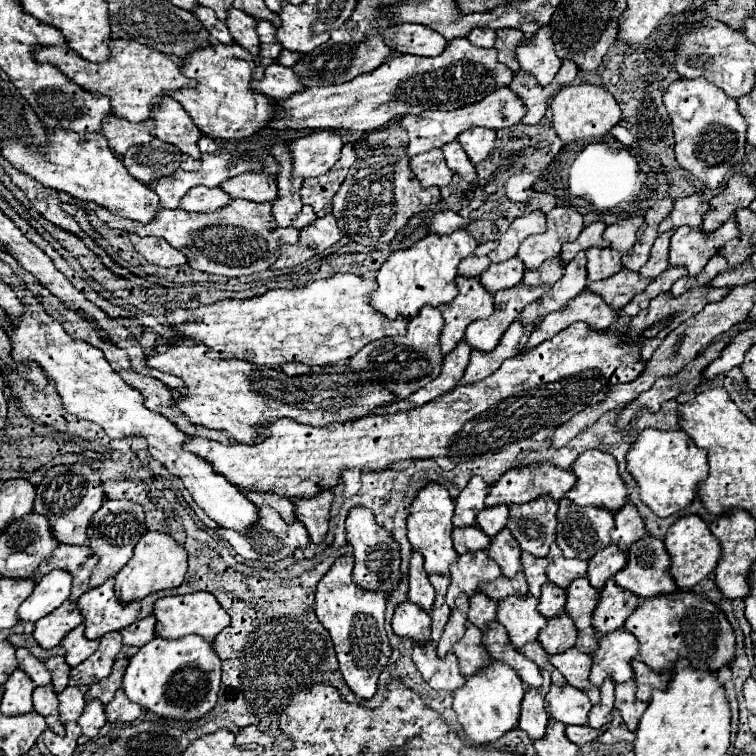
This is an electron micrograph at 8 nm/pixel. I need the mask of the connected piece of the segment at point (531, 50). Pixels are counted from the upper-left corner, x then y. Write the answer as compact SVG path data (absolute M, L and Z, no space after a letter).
M540 27L530 43L520 45L516 49L516 59L524 71L532 73L538 79L540 85L548 85L562 65L554 51L550 27Z

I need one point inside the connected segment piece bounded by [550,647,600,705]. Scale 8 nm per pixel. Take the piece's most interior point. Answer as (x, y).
(573, 664)

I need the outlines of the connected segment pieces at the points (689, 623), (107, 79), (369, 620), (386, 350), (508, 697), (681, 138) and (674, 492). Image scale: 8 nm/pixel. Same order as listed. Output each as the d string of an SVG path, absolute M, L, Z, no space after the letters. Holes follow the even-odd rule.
M674 591L642 599L636 611L624 623L624 629L632 633L638 643L638 659L654 671L674 669L676 659L688 659L692 667L718 671L722 665L734 659L734 631L718 605L710 603L704 595L692 591ZM672 597L672 599L670 599Z
M114 39L108 43L110 57L104 63L90 63L80 59L76 53L70 51L70 47L34 47L34 59L38 63L50 63L56 69L60 69L72 83L82 87L84 91L92 95L106 95L112 101L112 113L116 117L128 119L128 121L144 121L150 119L150 111L154 107L154 97L162 95L162 91L168 89L182 89L182 87L196 87L194 79L188 79L182 75L180 67L164 53L154 51L150 47L144 47L140 43L128 41L128 39Z
M342 555L338 557L328 573L320 579L316 587L316 617L318 621L328 629L336 657L340 663L340 671L344 675L346 685L356 693L358 697L370 699L376 693L376 681L384 665L388 663L388 657L392 653L390 641L384 629L384 601L386 595L382 591L366 591L354 585L352 581L352 567L354 557Z
M422 307L420 313L408 323L408 333L402 337L384 337L376 343L370 343L368 347L360 349L352 359L350 367L360 367L362 371L368 371L372 379L380 379L384 387L390 391L396 391L400 399L406 399L420 387L428 385L432 379L436 379L442 371L442 353L440 353L440 331L444 327L444 319L438 311L438 307Z
M490 661L490 665L482 667L478 673L466 679L464 687L460 687L454 693L454 711L458 715L458 721L462 723L466 735L476 743L488 743L498 737L502 737L506 731L518 725L520 717L520 703L524 695L524 683L516 675L514 669L510 669L506 663Z
M704 77L678 79L662 97L674 131L674 151L682 169L706 183L708 189L724 185L724 175L744 159L746 121L738 113L738 105L720 87L708 83Z
M646 427L626 453L628 473L636 479L640 499L658 517L670 517L682 511L696 497L696 487L708 477L706 451L696 447L696 443L684 431L660 431Z

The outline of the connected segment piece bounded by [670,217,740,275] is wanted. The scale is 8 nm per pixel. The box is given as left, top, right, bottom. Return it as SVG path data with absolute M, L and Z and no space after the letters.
M736 217L728 219L714 233L704 233L702 229L684 225L684 227L676 229L672 235L670 265L688 267L690 275L698 275L704 269L704 265L708 263L708 259L714 257L718 253L718 249L734 237L740 237Z

